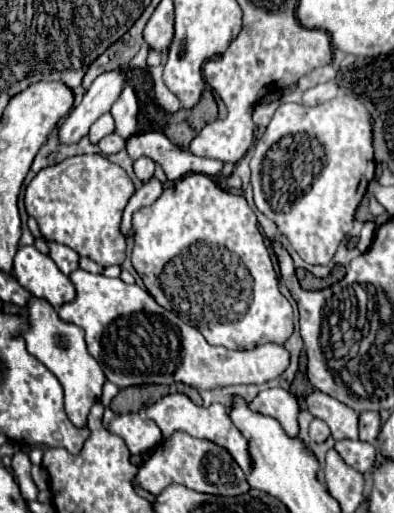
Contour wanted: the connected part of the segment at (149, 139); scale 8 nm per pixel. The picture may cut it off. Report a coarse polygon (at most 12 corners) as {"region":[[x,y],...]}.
{"region":[[161,131],[135,133],[127,155],[159,163],[167,179],[187,173],[217,175],[217,159],[179,149]]}

